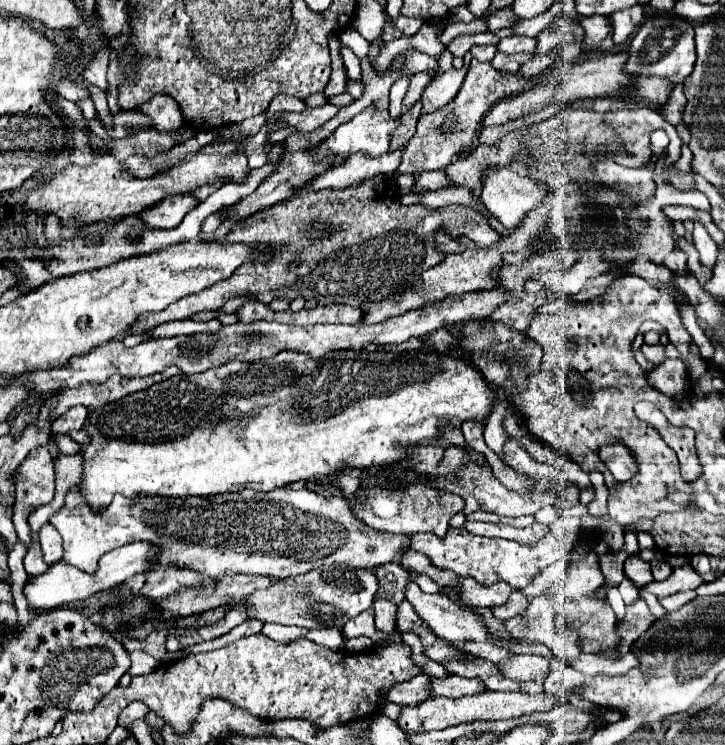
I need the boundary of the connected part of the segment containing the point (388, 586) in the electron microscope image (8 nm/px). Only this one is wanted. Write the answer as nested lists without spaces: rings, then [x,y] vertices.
[[[384,563],[380,567],[376,567],[372,571],[380,583],[380,589],[384,589],[384,597],[388,601],[392,601],[394,605],[396,603],[402,603],[404,601],[404,591],[406,591],[406,585],[412,581],[408,571],[400,565],[400,563]]]

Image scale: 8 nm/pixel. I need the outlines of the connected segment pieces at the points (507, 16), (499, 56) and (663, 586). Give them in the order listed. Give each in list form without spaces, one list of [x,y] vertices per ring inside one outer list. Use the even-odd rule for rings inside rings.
[[[506,7],[506,9],[500,9],[494,15],[490,15],[486,19],[486,23],[488,23],[490,31],[496,31],[496,29],[502,29],[502,27],[516,25],[518,23],[518,15],[514,15],[514,11],[510,7]]]
[[[496,51],[496,57],[492,59],[494,69],[504,71],[504,73],[516,73],[524,61],[528,61],[532,55],[530,53],[520,53],[520,55],[506,55],[502,51]]]
[[[682,565],[682,567],[676,567],[668,579],[654,581],[650,585],[644,585],[642,589],[656,595],[656,597],[668,597],[668,595],[680,593],[680,591],[696,589],[702,583],[704,583],[704,579],[690,565]]]

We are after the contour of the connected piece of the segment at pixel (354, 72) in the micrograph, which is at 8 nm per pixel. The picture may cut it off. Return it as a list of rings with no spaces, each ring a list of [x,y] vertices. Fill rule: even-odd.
[[[340,47],[340,55],[342,55],[342,63],[346,67],[346,75],[350,81],[360,81],[362,75],[360,75],[360,59],[348,49],[348,47]]]

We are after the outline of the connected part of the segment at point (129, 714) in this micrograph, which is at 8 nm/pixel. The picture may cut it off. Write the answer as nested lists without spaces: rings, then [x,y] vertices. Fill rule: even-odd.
[[[130,703],[122,713],[120,713],[120,725],[122,727],[130,727],[132,721],[136,721],[138,717],[146,717],[148,707],[144,707],[144,703]]]

